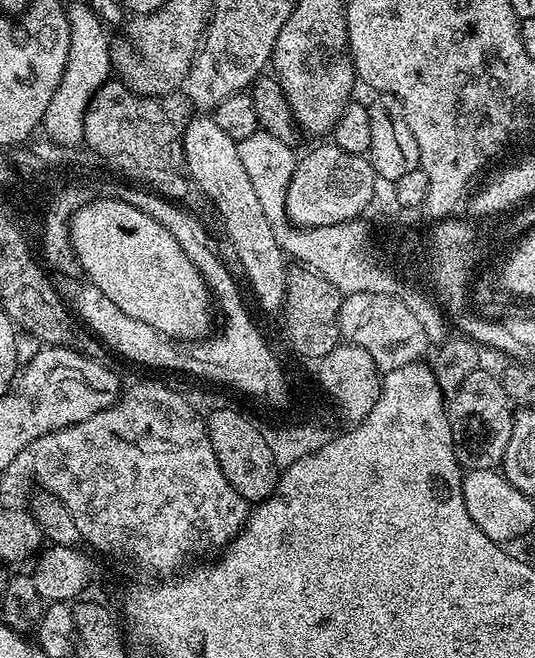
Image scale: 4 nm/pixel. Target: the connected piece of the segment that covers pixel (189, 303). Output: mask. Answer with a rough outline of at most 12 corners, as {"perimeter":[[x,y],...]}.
{"perimeter":[[121,200],[80,206],[81,273],[176,341],[213,331],[204,275]]}

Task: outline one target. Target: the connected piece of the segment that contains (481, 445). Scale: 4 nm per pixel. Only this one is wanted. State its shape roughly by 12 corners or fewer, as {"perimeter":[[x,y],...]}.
{"perimeter":[[476,371],[446,407],[461,469],[499,469],[514,405]]}

